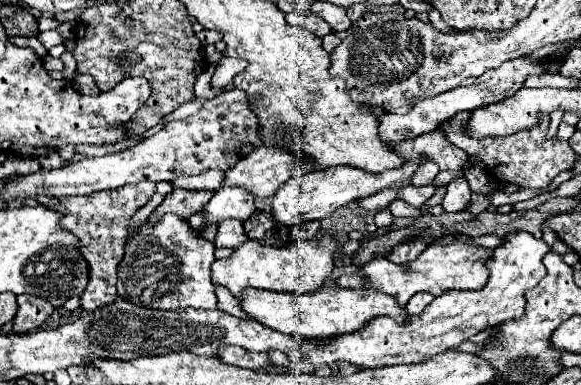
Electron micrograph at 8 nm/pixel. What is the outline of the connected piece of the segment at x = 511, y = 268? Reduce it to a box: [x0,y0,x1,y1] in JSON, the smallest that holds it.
[301,232,549,368]

